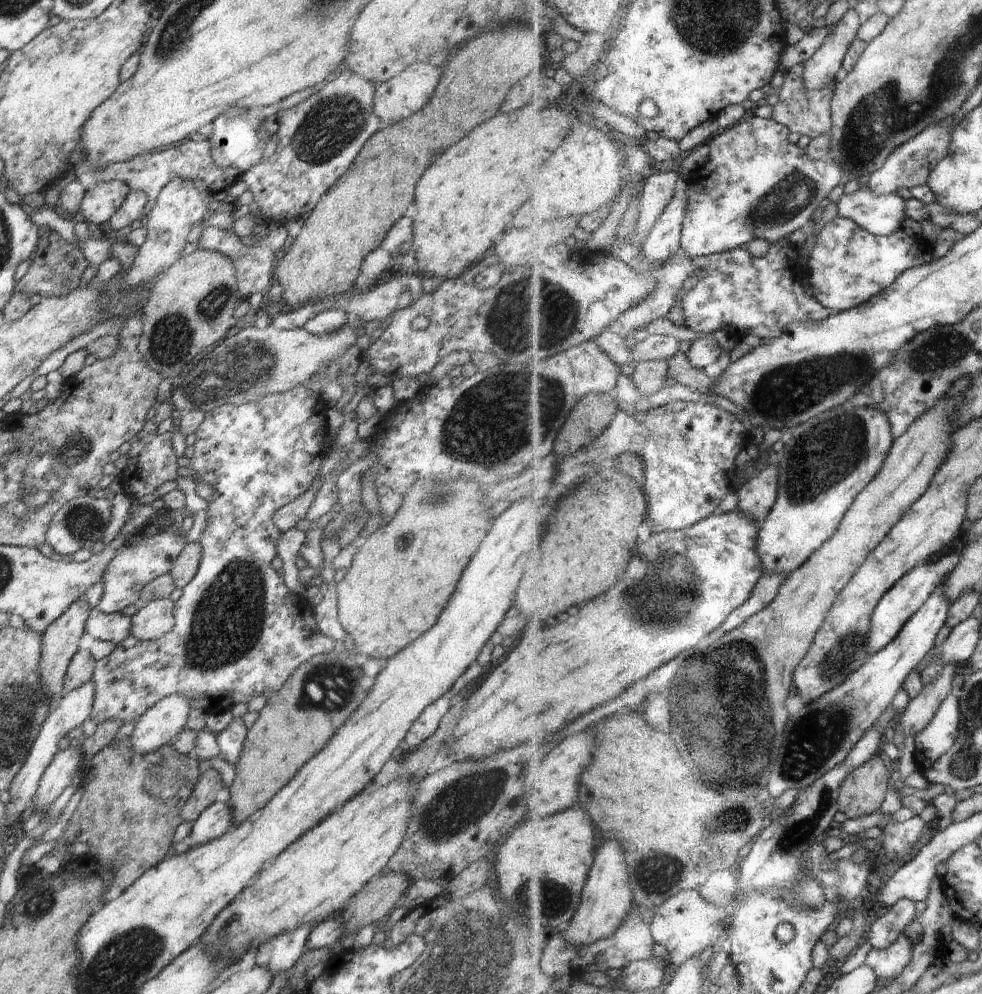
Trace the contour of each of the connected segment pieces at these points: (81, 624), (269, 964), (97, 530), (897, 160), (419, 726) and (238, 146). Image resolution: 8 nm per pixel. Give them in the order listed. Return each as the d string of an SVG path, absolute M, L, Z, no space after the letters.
M82 596L73 604L70 604L66 611L55 622L52 622L43 633L39 672L44 689L49 695L53 707L56 705L54 702L58 703L56 699L64 692L64 678L66 677L69 663L79 650L79 641L85 634L85 625L90 612L90 606L88 606L85 596Z
M305 923L261 943L257 948L256 966L267 967L273 975L271 978L280 971L290 970L305 951L312 928L312 923Z
M89 495L67 501L49 525L45 535L47 543L58 555L74 555L77 551L94 548L94 545L102 542L104 532L111 522L111 502L107 499L96 499Z
M951 118L946 123L935 125L922 132L917 138L910 140L903 147L899 147L888 161L872 175L870 187L880 195L895 194L900 188L914 188L914 186L928 185L931 173L948 155L951 147L951 132L954 126L948 127Z
M449 695L438 698L433 704L430 704L408 730L406 744L413 750L419 748L436 732L440 720L450 710L450 707Z
M254 111L233 118L221 115L212 123L212 128L213 134L212 139L210 139L211 156L216 166L222 169L231 167L244 173L260 162L267 139L265 128L260 123L257 123Z

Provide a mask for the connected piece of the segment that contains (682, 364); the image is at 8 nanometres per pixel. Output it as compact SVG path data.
M686 347L668 361L668 379L673 378L681 385L695 388L700 391L703 396L709 398L711 389L716 385L717 380L705 375L705 369L698 369L691 365L691 361L687 355Z

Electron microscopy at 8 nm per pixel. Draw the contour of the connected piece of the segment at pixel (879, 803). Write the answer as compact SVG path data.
M876 754L843 783L839 797L841 811L850 819L879 812L891 790L890 777L886 762Z

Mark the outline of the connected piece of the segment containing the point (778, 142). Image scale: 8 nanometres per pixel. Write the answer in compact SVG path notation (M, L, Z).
M753 117L742 124L727 128L710 143L711 160L704 168L689 178L689 208L685 221L682 253L692 257L710 256L747 247L754 238L766 238L769 243L779 242L802 228L830 192L842 184L843 168L832 157L820 160L810 157L806 148L792 144L788 134L792 132L787 125L775 119Z

